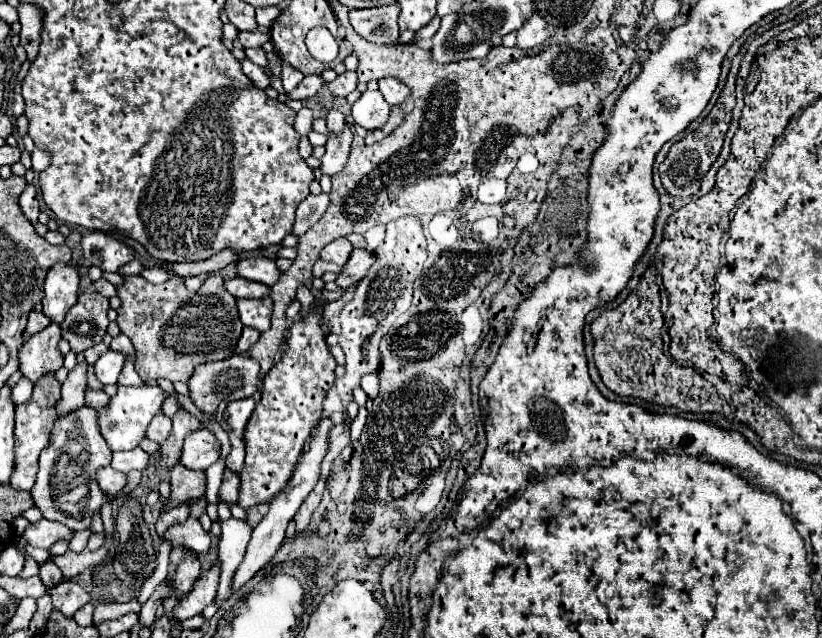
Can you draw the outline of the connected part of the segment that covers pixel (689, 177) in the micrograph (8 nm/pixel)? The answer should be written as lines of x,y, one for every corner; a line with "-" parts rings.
742,54
732,58
732,68
730,68
726,86
724,86
724,90
718,96
716,108
712,108
712,112
704,118
702,126
698,130
686,134
680,142
676,142
670,148
670,154
666,156
666,160
660,164
660,178
662,178
662,184
664,184
664,188
666,188
666,192
670,196
674,196
674,198
688,198
688,196
698,194
702,178
706,176
710,166
716,162
716,158
718,158
718,154
722,150
722,144
724,144
724,136
726,136
726,132
730,128
732,108
736,104
736,100
734,100
734,82
736,82
736,76
738,76
738,70
740,70
740,62
742,62

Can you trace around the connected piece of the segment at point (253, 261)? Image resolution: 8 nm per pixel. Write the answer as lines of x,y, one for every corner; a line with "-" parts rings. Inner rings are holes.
246,258
238,262
238,276
250,278
254,282
262,282
266,286
274,286
280,276
282,270
276,266
274,260
268,258

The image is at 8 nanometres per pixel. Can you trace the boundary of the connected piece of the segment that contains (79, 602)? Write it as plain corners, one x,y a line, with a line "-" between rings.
66,580
66,606
58,612
72,618
88,602
90,602
90,596
84,592
84,588
80,588
74,580

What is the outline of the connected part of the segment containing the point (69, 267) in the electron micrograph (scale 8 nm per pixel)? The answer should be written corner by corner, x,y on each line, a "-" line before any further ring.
76,262
54,264
44,282
42,312
52,322
62,322
66,312
78,302
78,288
80,288
78,264

